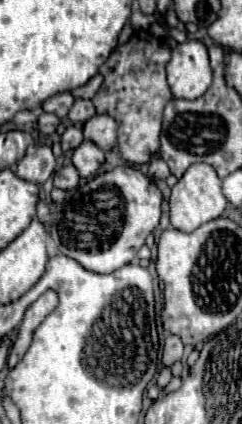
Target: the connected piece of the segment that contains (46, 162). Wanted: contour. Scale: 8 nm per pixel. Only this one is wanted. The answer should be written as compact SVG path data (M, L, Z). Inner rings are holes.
M39 145L35 153L25 155L17 165L17 175L31 183L45 183L55 171L55 155L49 145Z

